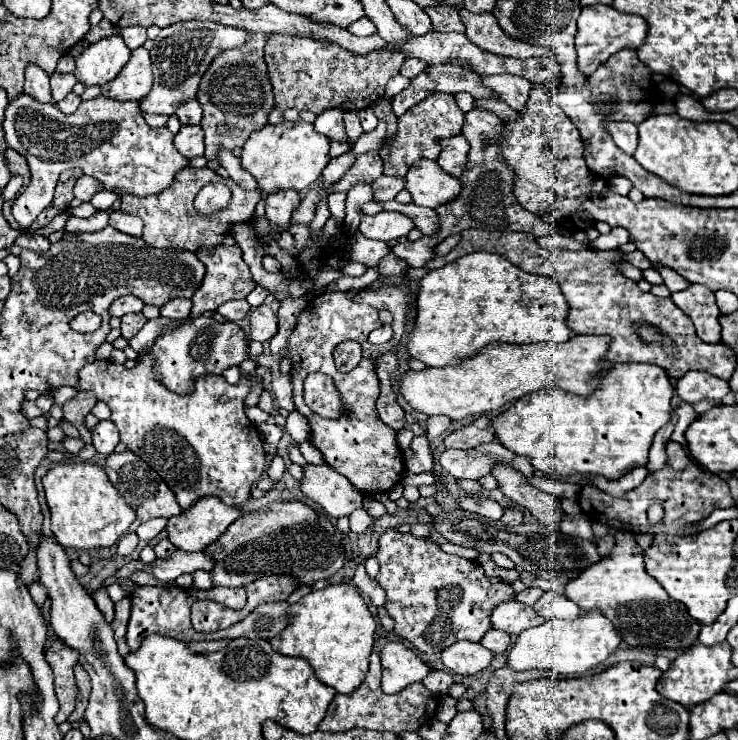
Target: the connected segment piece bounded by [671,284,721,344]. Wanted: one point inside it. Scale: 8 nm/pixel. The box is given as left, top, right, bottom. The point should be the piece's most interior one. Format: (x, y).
(698, 302)

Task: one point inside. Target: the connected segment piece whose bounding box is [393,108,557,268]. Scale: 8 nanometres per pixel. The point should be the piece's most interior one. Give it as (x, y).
(486, 201)

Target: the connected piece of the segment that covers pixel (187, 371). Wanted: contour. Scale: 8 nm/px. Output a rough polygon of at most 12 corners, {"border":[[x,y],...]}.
{"border":[[185,320],[151,352],[177,394],[247,358],[243,330]]}

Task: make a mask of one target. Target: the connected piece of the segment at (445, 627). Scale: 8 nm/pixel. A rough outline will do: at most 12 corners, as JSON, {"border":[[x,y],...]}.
{"border":[[397,528],[377,582],[419,652],[479,642],[513,588]]}

